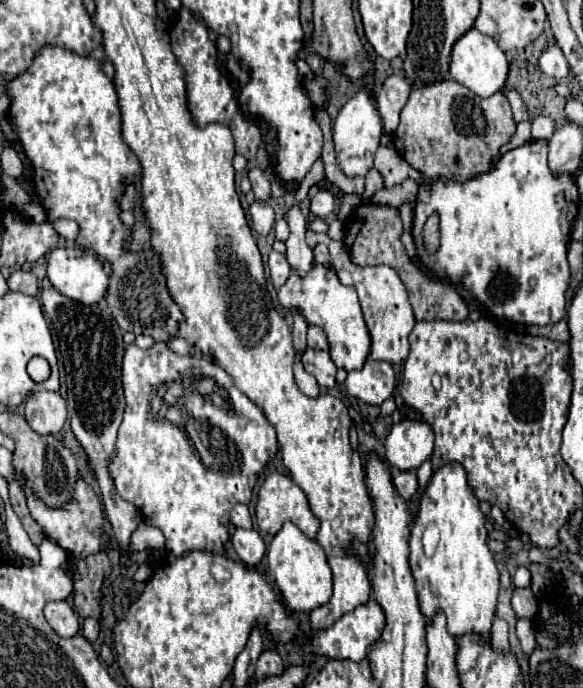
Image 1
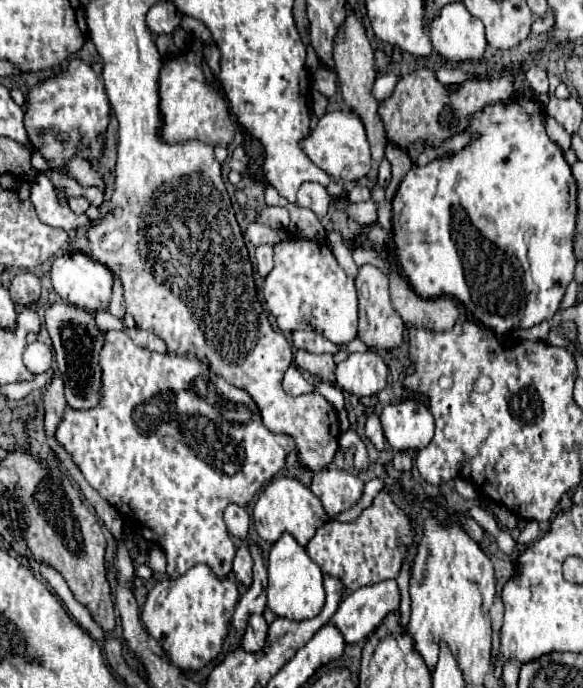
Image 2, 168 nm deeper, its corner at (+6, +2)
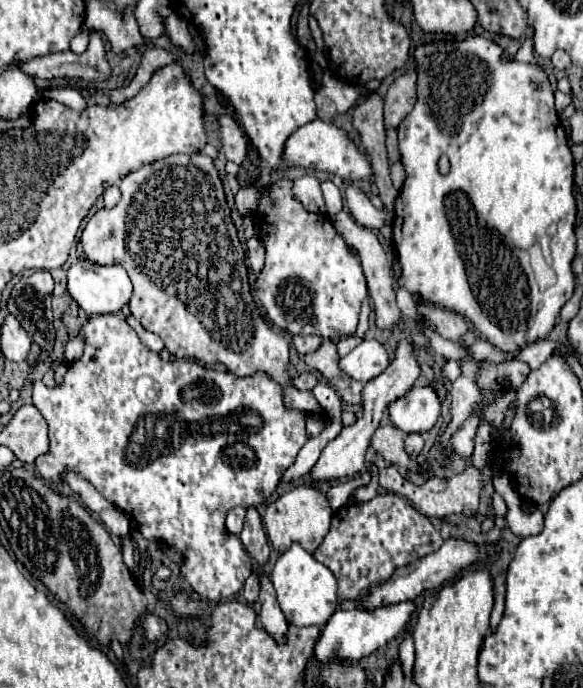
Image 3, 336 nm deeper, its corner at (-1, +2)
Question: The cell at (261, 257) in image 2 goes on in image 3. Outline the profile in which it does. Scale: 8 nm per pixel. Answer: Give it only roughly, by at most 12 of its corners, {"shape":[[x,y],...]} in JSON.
{"shape":[[259,237],[247,241],[247,261],[255,273],[265,265],[265,247]]}

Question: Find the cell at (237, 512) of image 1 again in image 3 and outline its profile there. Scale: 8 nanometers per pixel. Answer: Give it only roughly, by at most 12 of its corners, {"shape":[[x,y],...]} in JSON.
{"shape":[[233,507],[227,515],[227,529],[241,533],[247,509]]}

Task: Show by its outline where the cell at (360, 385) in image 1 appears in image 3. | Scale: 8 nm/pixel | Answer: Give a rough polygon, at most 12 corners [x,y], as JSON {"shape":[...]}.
{"shape":[[361,341],[339,361],[343,373],[367,383],[389,365],[379,341]]}

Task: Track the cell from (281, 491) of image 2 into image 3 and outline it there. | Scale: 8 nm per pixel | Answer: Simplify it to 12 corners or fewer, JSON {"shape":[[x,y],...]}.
{"shape":[[311,485],[267,507],[275,551],[297,541],[313,553],[329,531],[327,497]]}

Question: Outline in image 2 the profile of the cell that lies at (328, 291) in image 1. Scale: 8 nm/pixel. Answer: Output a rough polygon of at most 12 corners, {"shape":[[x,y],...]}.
{"shape":[[324,241],[274,245],[262,287],[282,331],[358,333],[354,281]]}

